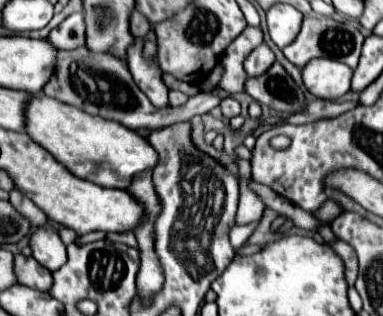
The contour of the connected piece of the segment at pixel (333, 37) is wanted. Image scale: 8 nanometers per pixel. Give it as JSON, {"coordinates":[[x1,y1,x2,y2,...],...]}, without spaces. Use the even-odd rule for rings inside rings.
{"coordinates":[[305,18,299,36,295,38,293,44,283,48,283,54,289,62,293,62,299,68,303,68,311,58,321,58,321,56,339,60,339,62,347,64,349,68,355,68,359,62,361,44,363,44,363,34,349,24,337,22,333,18]]}

